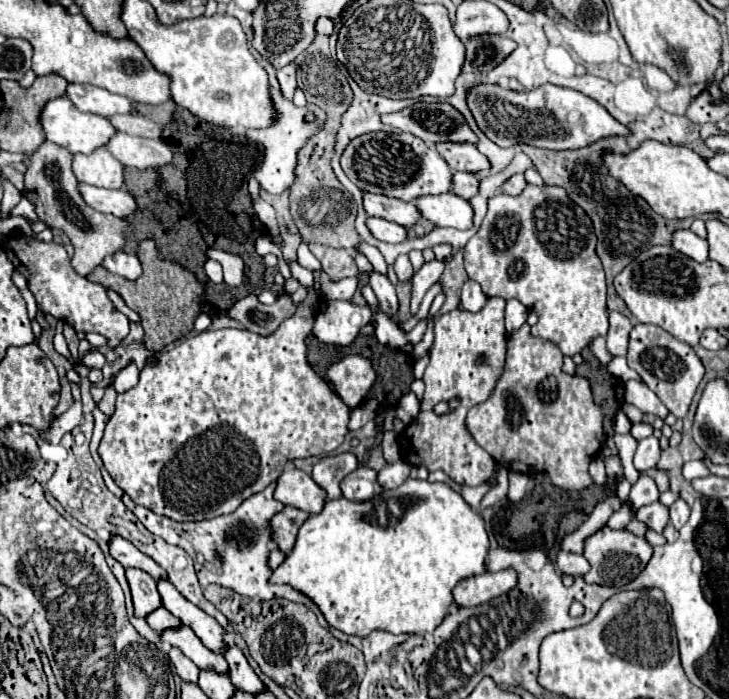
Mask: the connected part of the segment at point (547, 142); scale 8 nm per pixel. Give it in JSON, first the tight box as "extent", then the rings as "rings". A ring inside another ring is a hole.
{"extent":[467,85,631,151],"rings":[[[479,85],[479,89],[469,93],[467,103],[481,131],[501,147],[527,143],[541,149],[565,151],[581,149],[609,137],[627,137],[631,133],[595,99],[557,85],[541,85],[535,91],[525,93],[503,89],[499,85]]]}

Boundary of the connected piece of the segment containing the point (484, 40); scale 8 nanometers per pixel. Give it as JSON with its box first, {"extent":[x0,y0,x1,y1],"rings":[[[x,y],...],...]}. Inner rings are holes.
{"extent":[465,35,515,73],"rings":[[[481,35],[471,37],[467,41],[467,59],[465,59],[465,73],[483,73],[491,71],[505,61],[507,55],[513,53],[515,41],[507,35]]]}

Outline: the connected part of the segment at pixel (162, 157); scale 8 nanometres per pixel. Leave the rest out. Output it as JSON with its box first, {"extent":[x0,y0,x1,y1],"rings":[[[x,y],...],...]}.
{"extent":[107,133,173,169],"rings":[[[117,133],[107,143],[107,149],[125,167],[135,167],[135,169],[159,169],[173,161],[173,149],[167,141],[133,137],[127,133]]]}

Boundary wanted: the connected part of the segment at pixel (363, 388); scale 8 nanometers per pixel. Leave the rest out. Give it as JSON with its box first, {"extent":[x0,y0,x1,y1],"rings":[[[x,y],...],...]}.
{"extent":[327,355,375,409],"rings":[[[349,355],[333,363],[327,371],[329,381],[335,385],[337,395],[347,403],[349,409],[355,409],[375,381],[375,371],[371,361],[361,355]]]}

